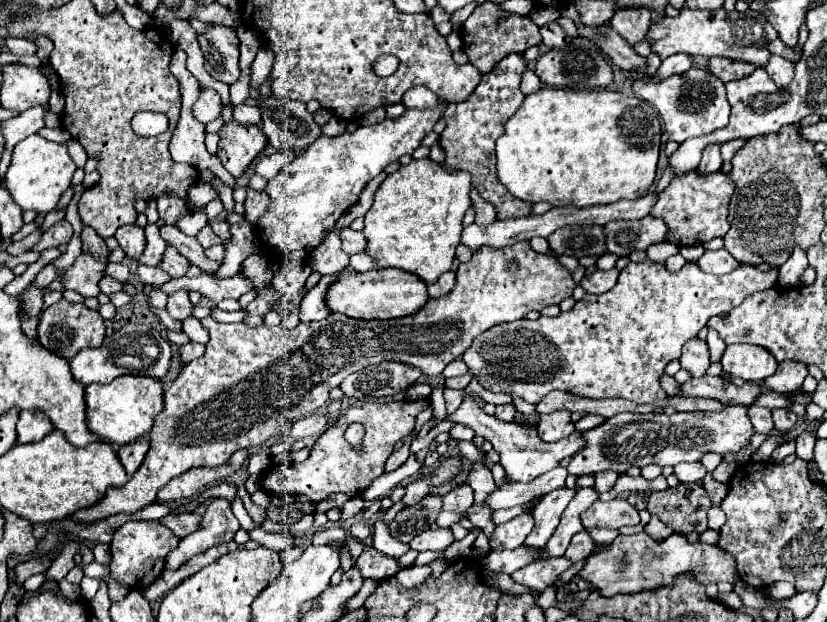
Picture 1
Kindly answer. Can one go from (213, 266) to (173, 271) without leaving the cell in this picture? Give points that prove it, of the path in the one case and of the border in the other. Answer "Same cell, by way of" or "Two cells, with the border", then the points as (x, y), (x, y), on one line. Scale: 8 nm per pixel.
Two cells, with the border (167, 244), (171, 244), (171, 246), (174, 246), (190, 262), (191, 266)

